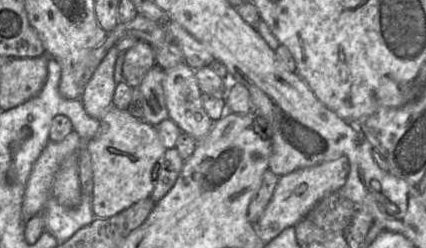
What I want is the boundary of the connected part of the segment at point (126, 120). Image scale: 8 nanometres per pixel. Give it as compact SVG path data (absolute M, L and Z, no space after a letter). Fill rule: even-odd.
M112 104L96 136L85 143L92 161L92 211L96 218L110 218L151 196L158 165L167 150L155 126Z

